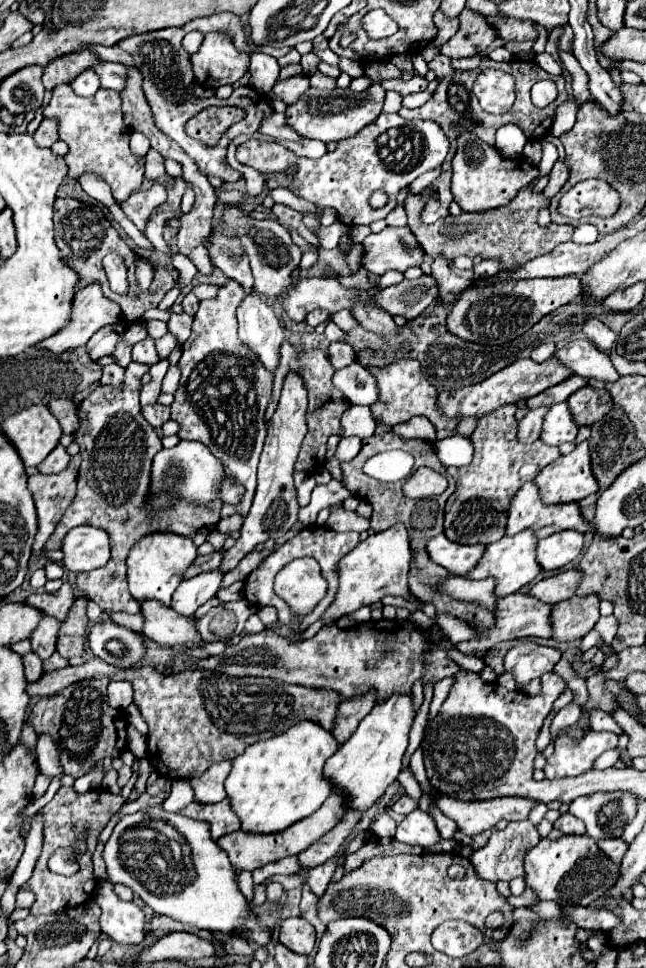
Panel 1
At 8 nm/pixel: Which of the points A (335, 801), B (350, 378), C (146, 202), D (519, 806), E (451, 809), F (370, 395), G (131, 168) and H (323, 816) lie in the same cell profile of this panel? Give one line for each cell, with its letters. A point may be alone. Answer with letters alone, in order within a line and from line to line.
A H
B F
C
D E
G

